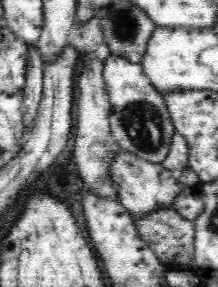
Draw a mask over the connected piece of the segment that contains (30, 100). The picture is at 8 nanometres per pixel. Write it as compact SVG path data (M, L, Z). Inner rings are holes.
M36 44L29 45L29 65L28 75L25 79L25 87L22 91L22 122L24 126L29 129L35 123L37 111L39 111L39 103L43 97L44 85L44 69L43 62L40 61L38 53L36 52Z

